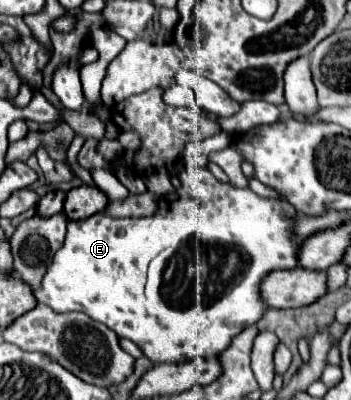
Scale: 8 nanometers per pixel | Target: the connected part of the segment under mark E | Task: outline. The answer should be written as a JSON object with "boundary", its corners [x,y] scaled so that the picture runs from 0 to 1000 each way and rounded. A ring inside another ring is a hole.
{"boundary":[[[541,420],[530,430],[513,435],[513,455],[519,465],[501,475],[501,485],[479,500],[473,495],[456,495],[450,510],[456,510],[456,525],[433,540],[433,545],[319,545],[308,540],[302,530],[279,530],[274,540],[256,540],[251,550],[222,550],[222,555],[199,555],[194,560],[194,580],[188,580],[188,600],[182,600],[182,615],[160,630],[154,650],[148,650],[148,665],[137,670],[125,700],[120,700],[120,720],[97,735],[108,755],[142,765],[148,775],[160,780],[239,780],[251,785],[262,800],[279,800],[291,810],[302,810],[308,820],[319,820],[336,840],[353,840],[353,845],[370,845],[376,855],[387,855],[410,890],[433,905],[433,910],[462,910],[462,905],[479,905],[479,910],[519,910],[519,905],[536,905],[536,900],[558,900],[558,895],[593,895],[593,890],[621,890],[632,875],[644,875],[661,855],[661,845],[672,835],[684,835],[701,815],[712,810],[729,810],[746,785],[752,785],[752,760],[735,740],[735,710],[741,700],[775,680],[775,675],[826,675],[826,670],[843,670],[849,655],[843,655],[843,630],[849,630],[849,615],[855,605],[838,600],[838,590],[826,585],[826,570],[832,570],[832,550],[843,540],[843,520],[832,510],[821,510],[815,500],[775,500],[775,495],[741,495],[729,490],[718,475],[689,475],[689,470],[667,470],[661,460],[632,460],[621,455],[593,425],[581,420]],[[473,620],[496,620],[496,645],[501,645],[501,665],[496,665],[496,705],[464,705],[464,680],[473,665],[439,665],[439,710],[422,710],[422,660]]]}

